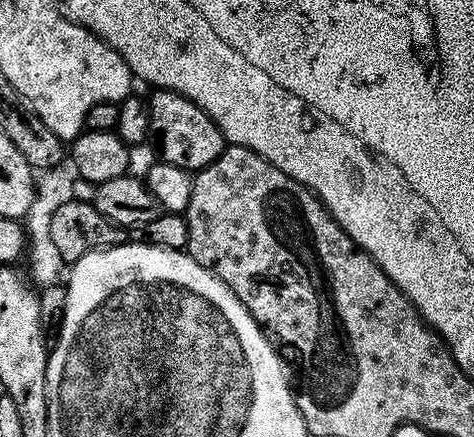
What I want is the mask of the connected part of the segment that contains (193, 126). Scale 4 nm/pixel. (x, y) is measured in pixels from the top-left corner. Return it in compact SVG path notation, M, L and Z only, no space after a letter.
M156 89L151 92L147 100L148 112L150 113L150 133L148 134L151 146L156 146L159 162L178 165L183 171L195 173L210 165L221 155L226 146L224 134L218 129L218 125L205 111L194 101L190 101L185 95L179 95L177 91L165 91Z

